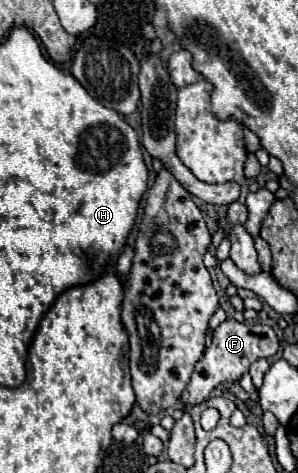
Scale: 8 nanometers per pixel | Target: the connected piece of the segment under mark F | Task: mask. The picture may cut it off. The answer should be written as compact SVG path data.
M234 319L224 321L214 331L212 343L206 349L206 353L202 355L202 359L198 361L198 365L196 365L196 369L192 373L190 385L184 389L180 401L186 407L202 403L204 399L208 399L208 393L216 385L220 385L224 381L230 381L230 383L238 381L254 361L268 359L268 357L276 355L276 351L278 351L278 337L276 337L276 333L274 333L274 329L270 325L264 325L264 323L238 323Z

